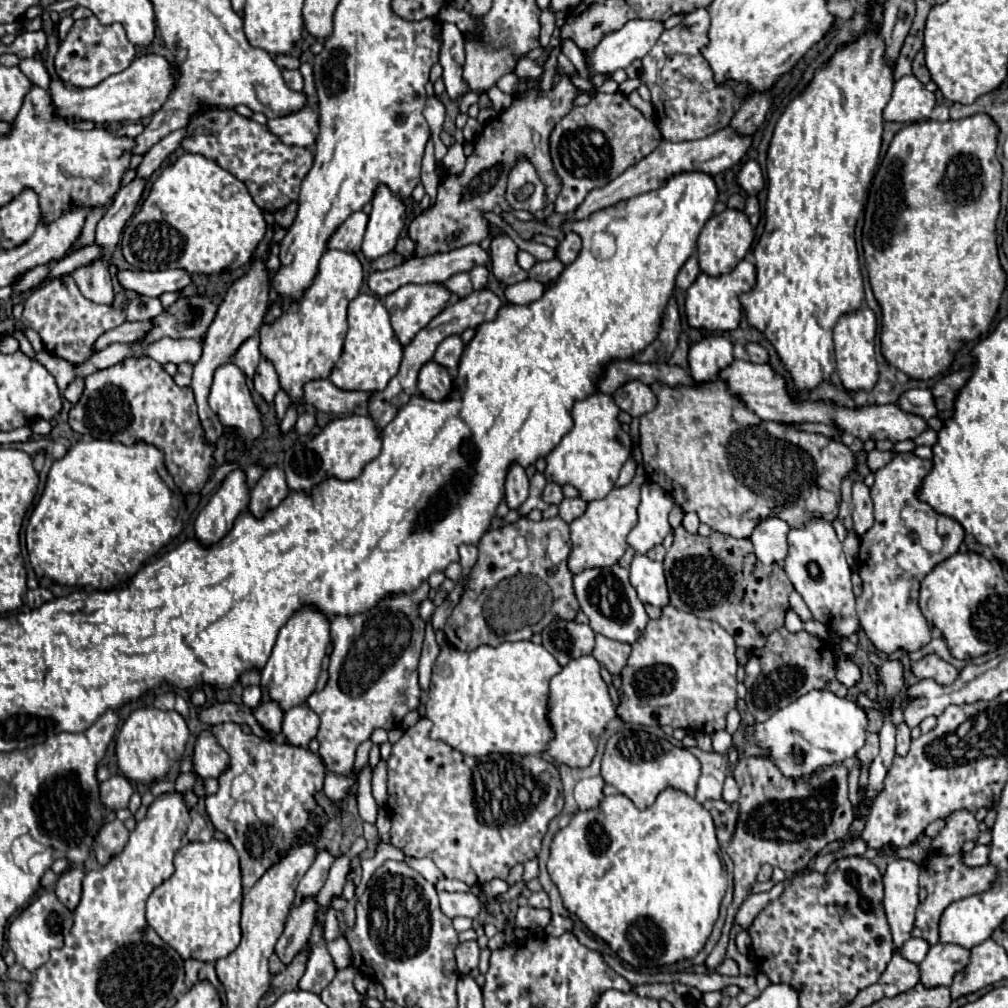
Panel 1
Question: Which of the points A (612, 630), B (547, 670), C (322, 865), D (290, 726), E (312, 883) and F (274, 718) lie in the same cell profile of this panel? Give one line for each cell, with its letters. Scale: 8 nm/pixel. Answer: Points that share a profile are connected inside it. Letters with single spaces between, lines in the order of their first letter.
A
B
C E
D
F

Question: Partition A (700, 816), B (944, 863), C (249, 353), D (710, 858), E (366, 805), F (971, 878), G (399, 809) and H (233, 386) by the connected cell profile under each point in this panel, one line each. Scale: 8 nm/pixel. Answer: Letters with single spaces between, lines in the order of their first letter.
A D
B F
C
E
G
H

